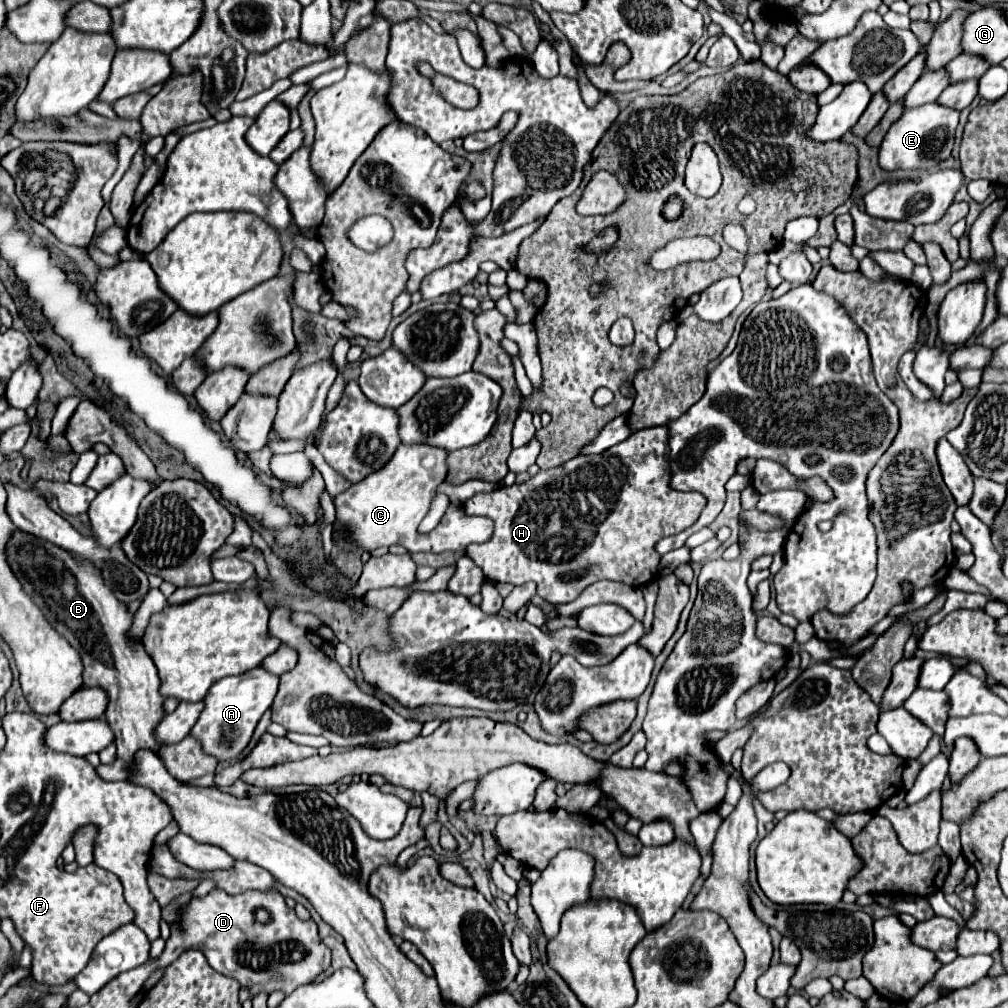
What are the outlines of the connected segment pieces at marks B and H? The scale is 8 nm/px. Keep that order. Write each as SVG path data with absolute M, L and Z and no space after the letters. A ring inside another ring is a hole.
M16 529L6 545L6 557L26 595L40 607L50 625L80 653L84 663L84 683L80 689L100 687L108 695L104 717L114 729L118 759L112 765L96 767L96 773L104 781L110 781L112 775L126 775L126 765L138 749L146 747L158 751L154 727L160 723L158 719L164 717L164 699L158 693L160 681L154 661L144 651L144 645L128 635L134 613L128 611L124 601L114 599L112 589L106 587L92 561L78 561L76 557L70 557L66 549L50 545L50 541Z
M662 425L662 427L648 427L648 429L642 429L642 431L634 431L626 441L606 449L604 453L598 453L598 455L588 455L588 457L574 457L570 461L566 461L564 465L560 467L554 467L554 469L548 469L548 471L538 471L536 477L530 477L526 483L518 485L514 483L512 487L500 487L500 489L494 489L490 493L478 493L474 497L470 497L466 503L464 503L464 511L470 513L470 515L486 515L490 519L494 519L494 535L490 541L486 543L480 543L480 545L470 545L466 549L466 555L472 557L472 561L484 571L486 579L492 579L492 581L502 581L502 583L512 583L512 585L522 585L522 583L528 583L528 581L534 581L538 585L538 595L550 603L570 603L574 601L588 585L600 581L600 579L610 579L610 581L620 581L620 583L628 583L628 585L634 585L634 587L640 587L640 585L646 585L650 583L656 575L658 575L658 565L660 565L660 555L658 551L654 549L654 545L662 539L662 537L668 537L668 535L676 535L684 529L688 529L702 513L702 509L706 507L706 497L702 497L700 493L684 493L684 491L676 491L676 489L670 489L670 463L668 463L668 427ZM582 567L588 567L588 575L584 575L582 579L576 579L576 581L570 581L570 583L564 583L560 579L562 573L566 571L572 571L572 569L582 569Z

